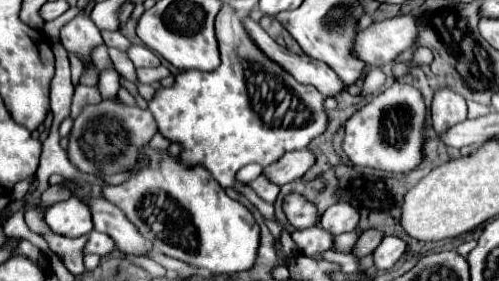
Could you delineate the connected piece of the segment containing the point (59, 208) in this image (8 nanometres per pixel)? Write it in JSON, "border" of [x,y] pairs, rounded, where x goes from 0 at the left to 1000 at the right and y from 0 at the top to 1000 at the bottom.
{"border":[[[144,694],[132,715],[108,722],[92,751],[88,779],[92,779],[100,822],[128,836],[128,843],[164,843],[188,815],[184,758],[180,758],[176,730],[152,694]]]}

